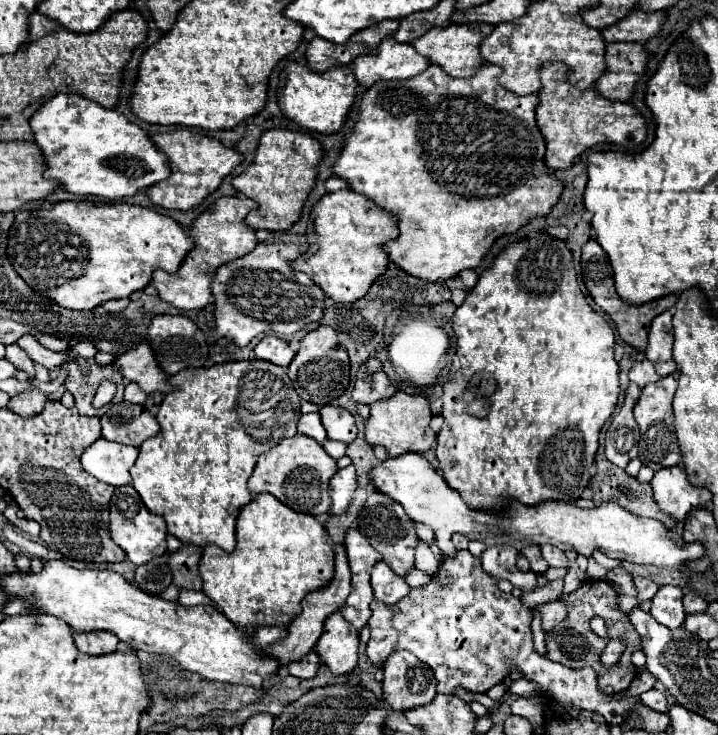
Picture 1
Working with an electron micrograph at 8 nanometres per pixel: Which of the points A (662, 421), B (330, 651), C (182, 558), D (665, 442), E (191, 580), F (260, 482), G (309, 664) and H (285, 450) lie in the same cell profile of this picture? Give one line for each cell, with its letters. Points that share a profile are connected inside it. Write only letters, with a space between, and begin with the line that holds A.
A D
B
C E
F H
G

